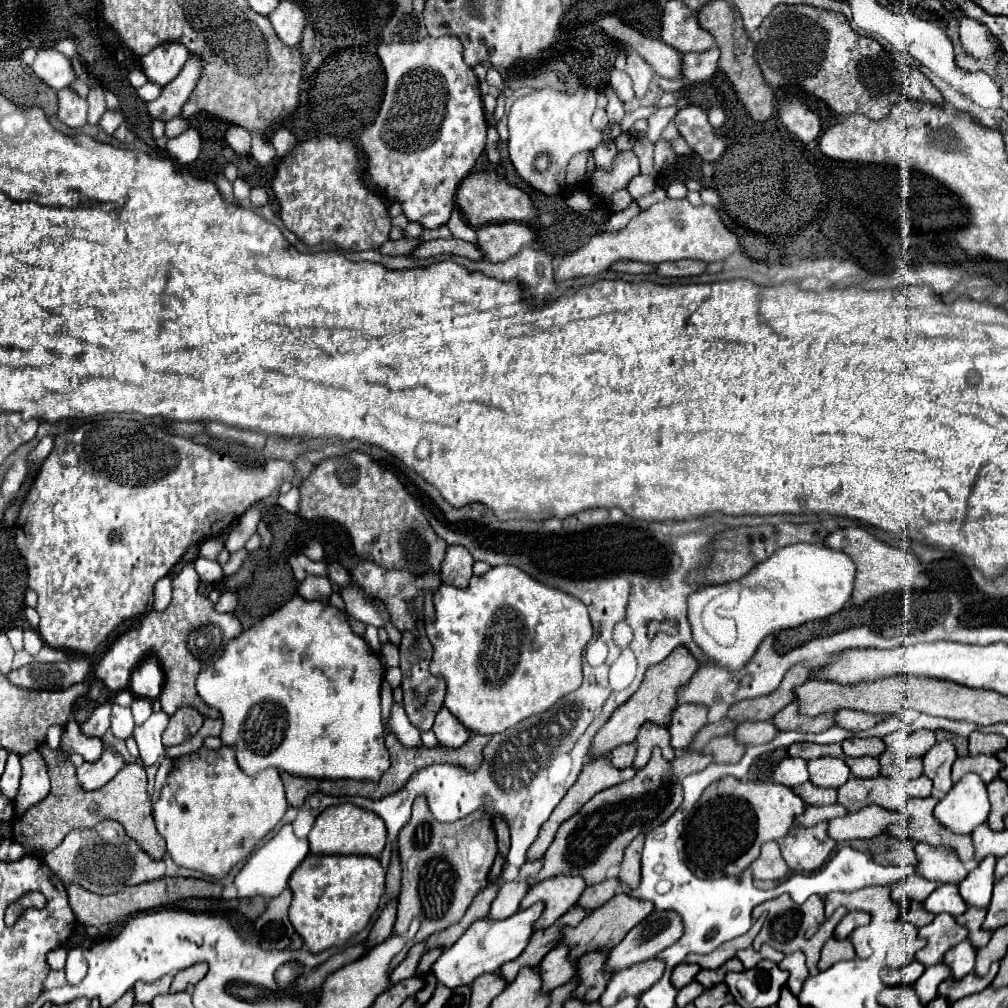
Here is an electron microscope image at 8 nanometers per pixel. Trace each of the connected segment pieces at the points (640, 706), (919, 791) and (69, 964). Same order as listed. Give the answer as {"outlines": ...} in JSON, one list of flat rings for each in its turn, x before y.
{"outlines":[[[676,648,664,662,660,662,656,666,650,666,646,670,644,680,642,680,640,688,636,690,636,694,632,694,632,698,628,702,618,706,612,712,612,716,608,718,608,722,604,722,604,726,592,738,590,758,592,758,592,754,610,754,616,746,634,742,634,738,638,734,638,728,644,722,668,724,670,712,676,708,676,690,694,674,696,668,698,668,698,662,690,656,690,652,686,648]],[[924,774,920,778,908,782,908,796,924,798,924,796,930,796,930,794,932,794,932,782]],[[74,948,74,950,68,952,68,960,66,960,64,970,68,984,76,986,76,984,80,984,80,982,84,980,88,968,86,968,86,964,82,962,82,950,80,950,80,948]]]}

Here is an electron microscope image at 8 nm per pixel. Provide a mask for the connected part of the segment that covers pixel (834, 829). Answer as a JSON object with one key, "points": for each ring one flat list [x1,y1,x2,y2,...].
{"points":[[866,806,858,812,834,818,828,822,828,836,836,842,848,842,854,838,874,838,888,824,906,820,904,814,882,810,880,806]]}

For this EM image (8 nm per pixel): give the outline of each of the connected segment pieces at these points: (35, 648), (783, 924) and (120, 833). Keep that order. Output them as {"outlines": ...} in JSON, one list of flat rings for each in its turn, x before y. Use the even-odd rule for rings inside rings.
{"outlines":[[[32,628,24,630,24,650,26,652,38,654,42,646,44,646,44,642,42,642,42,638,40,638,40,634,36,630,32,630]],[[784,894,784,896,772,898,772,900,768,900,768,902,762,902,760,906,762,906,764,910,768,910,768,916,766,916,766,920,764,920,762,932,756,936,756,940,754,940,752,946,758,950,762,944,770,944,772,948,776,948,776,950,780,950,780,952,784,952,784,954,792,954,792,952,796,952,796,950,802,950,804,956,806,956,810,974,816,974,816,972,818,972,816,964,818,964,818,958,820,958,820,950,822,950,824,942,832,936,836,924,838,924,838,922,844,918,844,914,848,912,846,908,838,908,838,912,834,912,830,918,826,918,826,914,824,914,824,902,822,902,822,898,816,896,816,894,810,896,804,904,796,904,796,902,792,902,792,898,790,898,788,894],[816,924,818,924,818,932,808,938,806,932,808,932,812,926,816,926]],[[104,820,88,830,72,830,66,842,46,854,46,864,64,882,78,884,96,894,114,894,124,886,150,882,164,876,164,862,150,858,116,820]]]}

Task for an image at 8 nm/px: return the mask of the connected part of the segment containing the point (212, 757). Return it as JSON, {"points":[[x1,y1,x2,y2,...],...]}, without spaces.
{"points":[[202,746,192,754,176,758,176,766,166,778,160,800,154,804,154,822,160,836,166,840,168,854,178,866,224,878,282,820,286,808,284,786,276,770,266,770,256,778,250,778,240,770,230,746,222,746,220,750,208,750]]}

